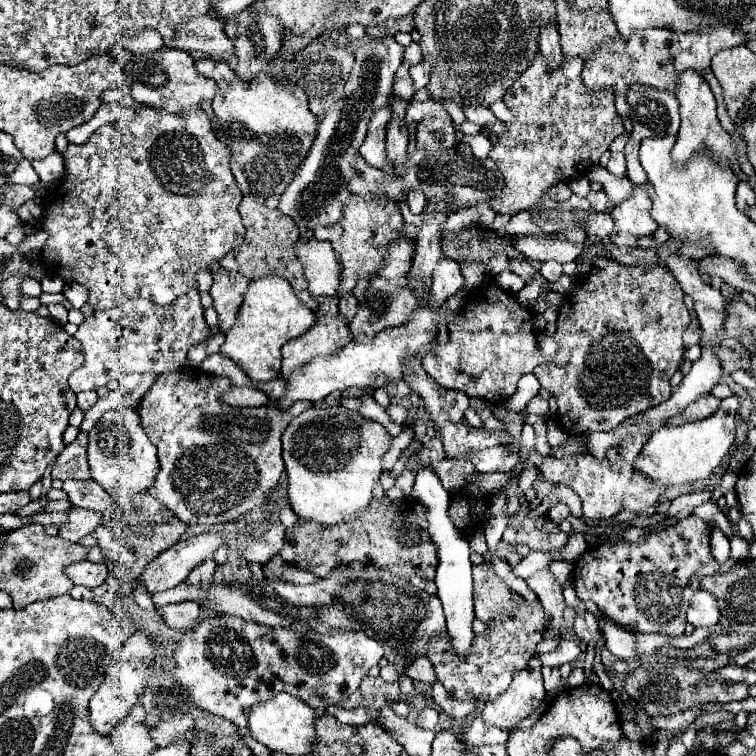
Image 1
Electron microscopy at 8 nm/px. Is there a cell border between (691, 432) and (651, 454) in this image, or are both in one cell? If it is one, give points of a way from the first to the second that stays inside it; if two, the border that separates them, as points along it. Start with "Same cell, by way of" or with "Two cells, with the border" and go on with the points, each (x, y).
Same cell, by way of (671, 439)

